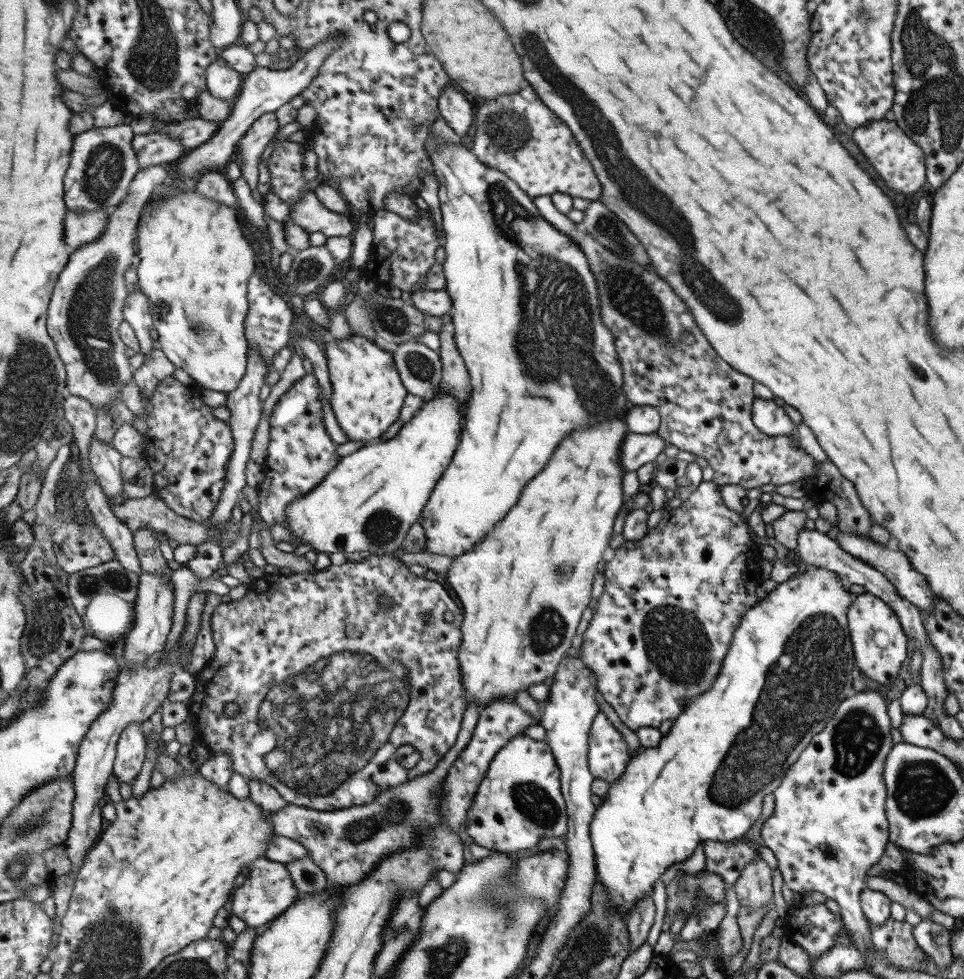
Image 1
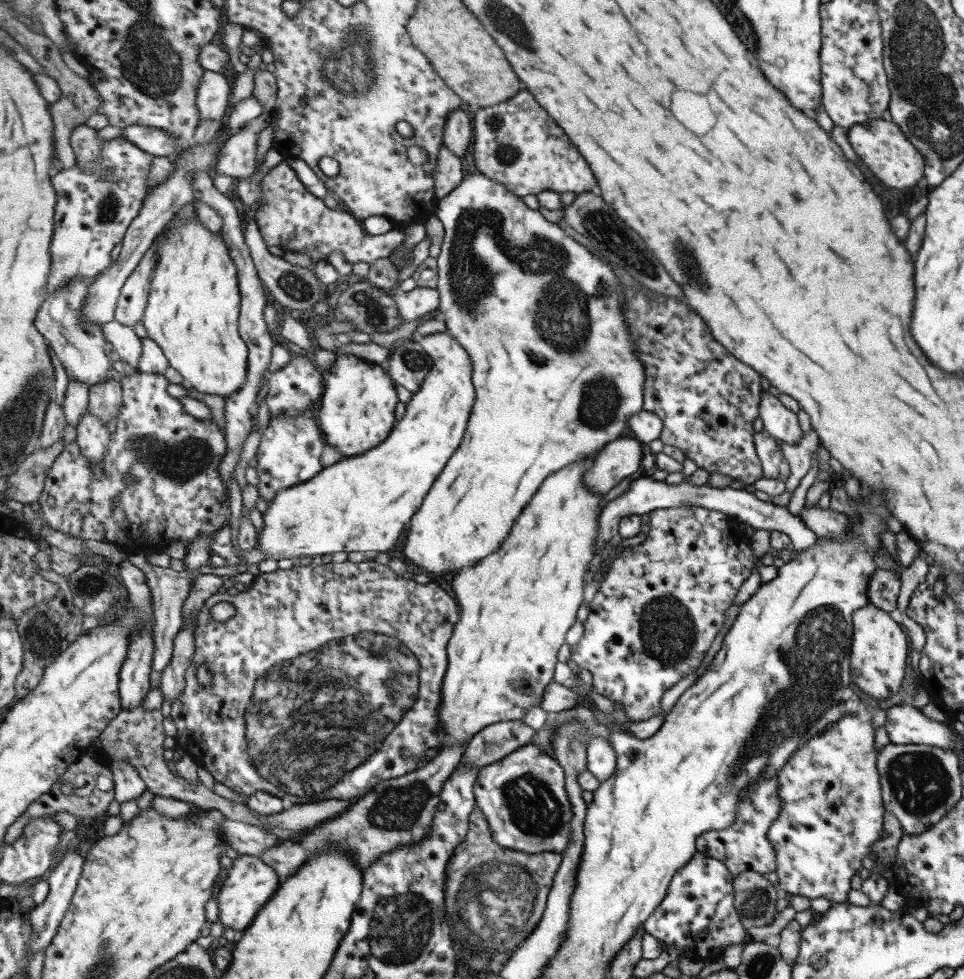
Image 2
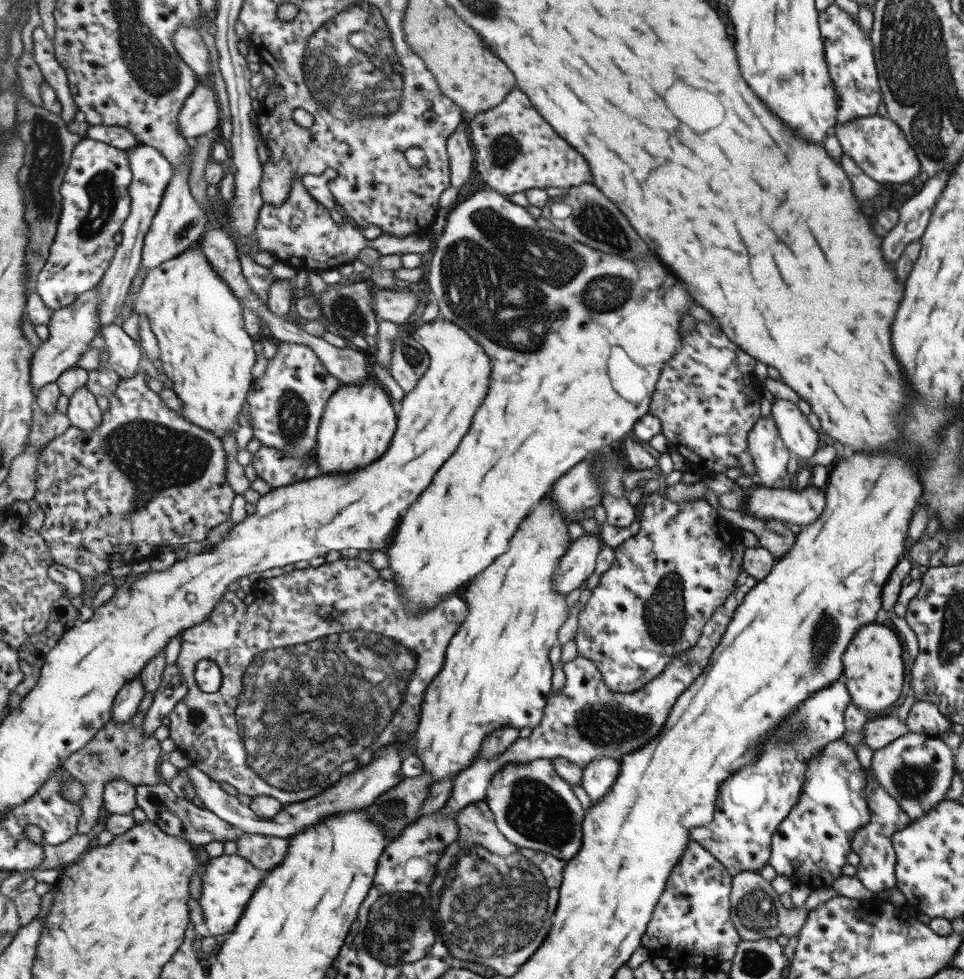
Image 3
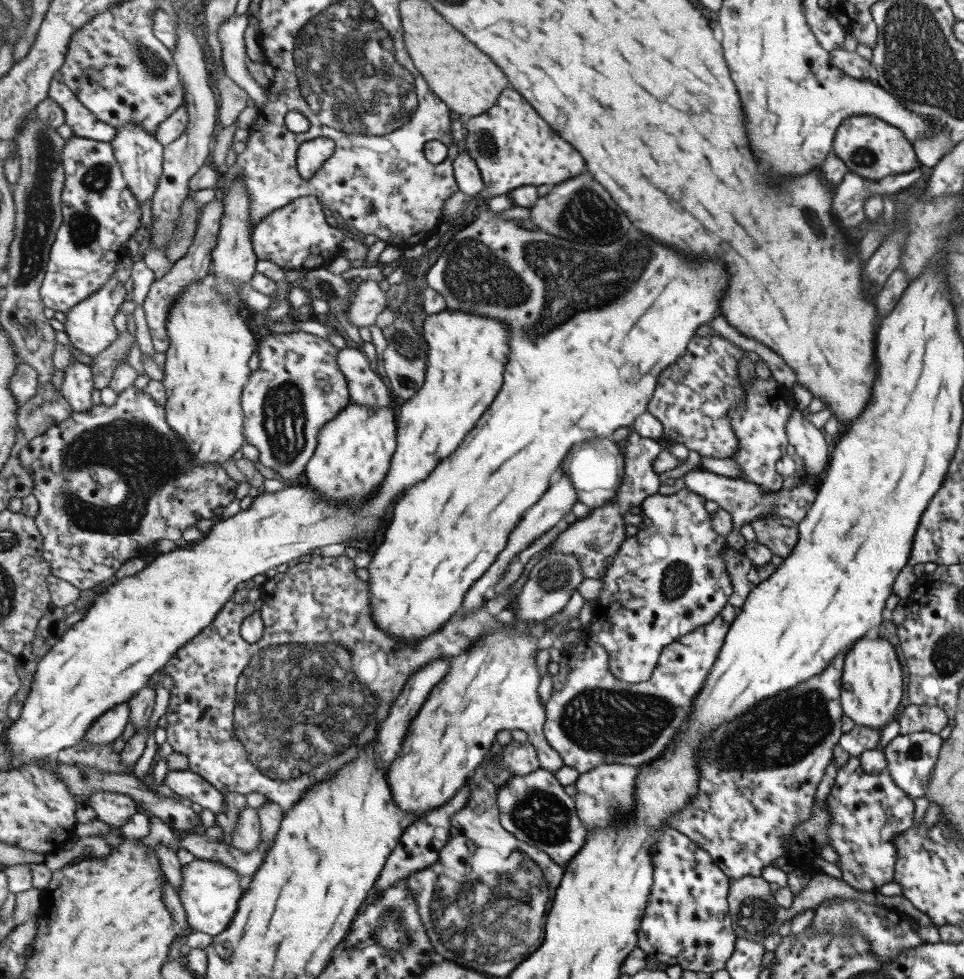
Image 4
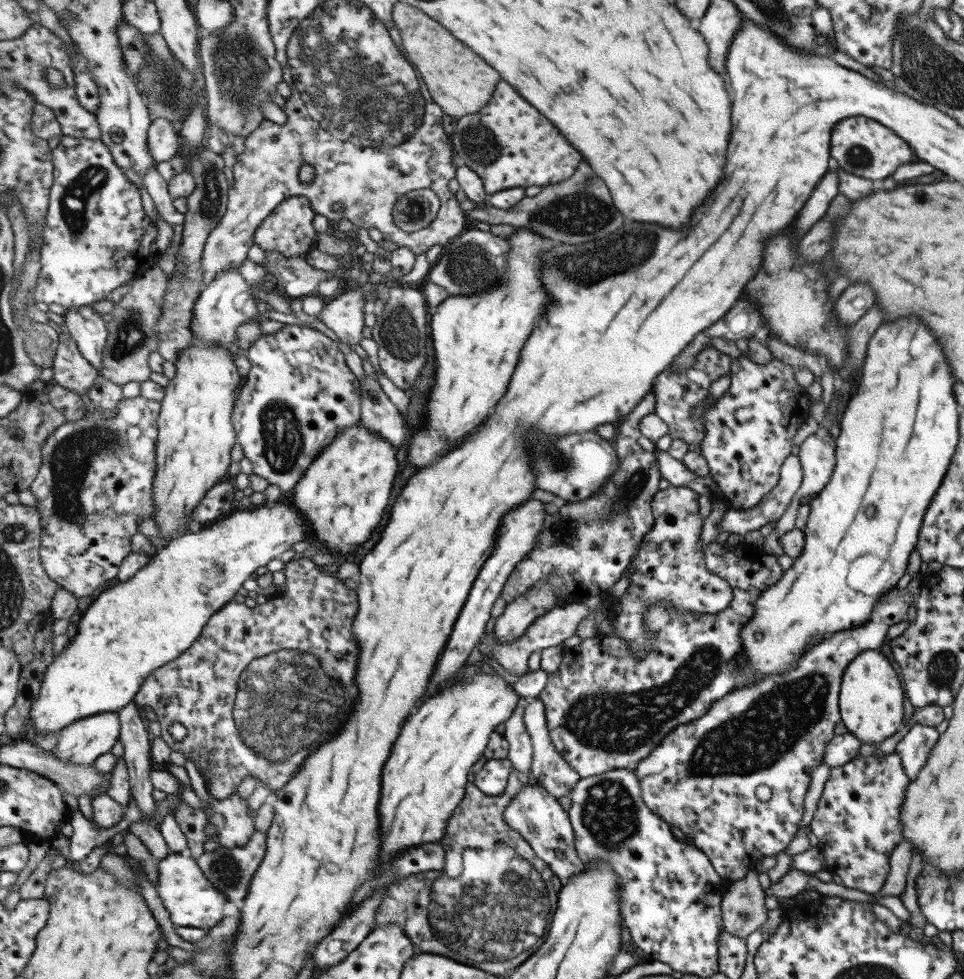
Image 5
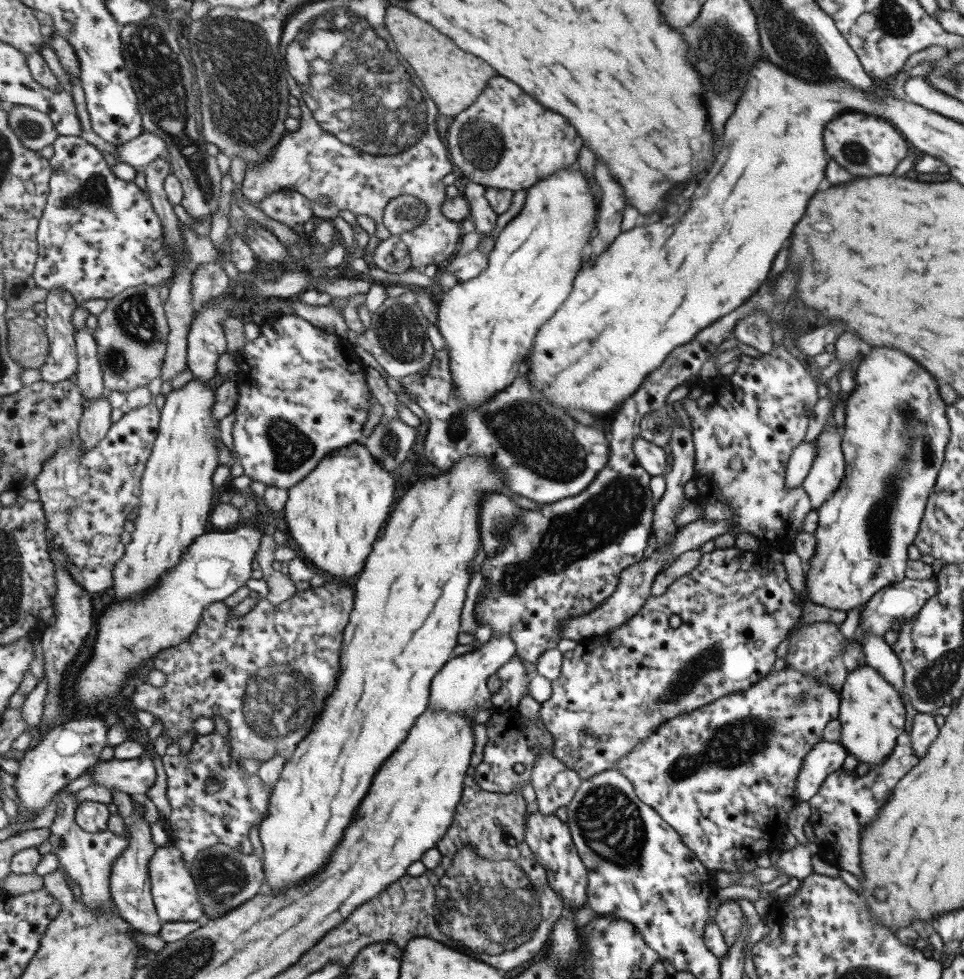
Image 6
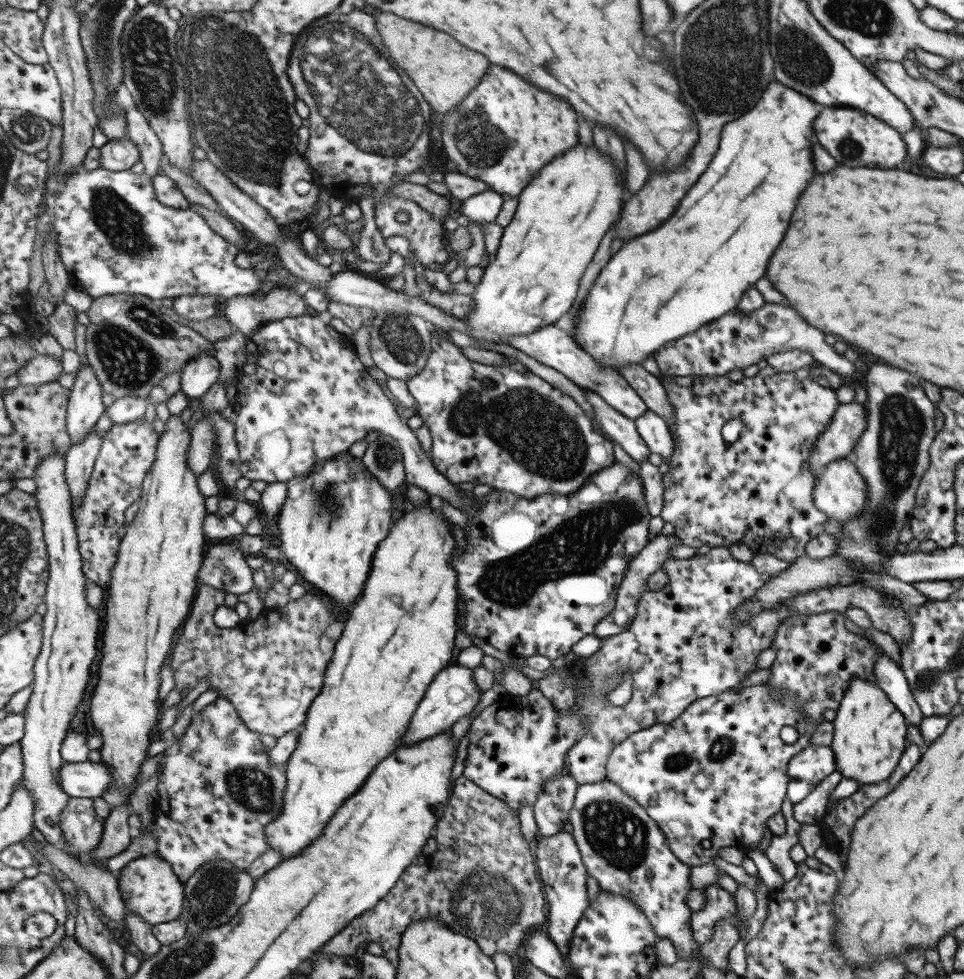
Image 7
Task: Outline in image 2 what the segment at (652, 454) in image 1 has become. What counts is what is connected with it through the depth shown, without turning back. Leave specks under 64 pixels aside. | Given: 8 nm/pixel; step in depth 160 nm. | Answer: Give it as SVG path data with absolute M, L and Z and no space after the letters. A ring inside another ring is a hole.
M628 434L607 443L602 450L590 460L590 467L583 472L583 484L594 494L605 494L618 482L633 474L639 468L641 460L641 442Z

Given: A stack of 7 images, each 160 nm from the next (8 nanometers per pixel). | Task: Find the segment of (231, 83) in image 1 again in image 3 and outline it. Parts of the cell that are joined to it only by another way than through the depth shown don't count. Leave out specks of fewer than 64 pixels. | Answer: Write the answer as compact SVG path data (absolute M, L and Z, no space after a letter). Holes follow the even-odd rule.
M204 77L179 117L179 127L187 138L203 137L219 128L222 116L217 100L210 77Z

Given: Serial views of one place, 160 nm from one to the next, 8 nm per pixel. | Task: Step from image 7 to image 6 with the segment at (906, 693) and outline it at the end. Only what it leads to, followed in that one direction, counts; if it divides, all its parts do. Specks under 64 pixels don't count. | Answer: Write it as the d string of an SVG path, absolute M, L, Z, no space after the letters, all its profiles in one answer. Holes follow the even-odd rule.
M865 636L860 648L865 664L874 668L901 696L904 693L903 671L899 659L879 636Z

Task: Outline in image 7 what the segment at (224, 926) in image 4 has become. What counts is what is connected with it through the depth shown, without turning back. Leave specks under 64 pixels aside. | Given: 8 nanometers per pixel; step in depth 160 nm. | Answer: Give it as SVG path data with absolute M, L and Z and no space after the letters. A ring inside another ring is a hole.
M157 854L127 864L120 871L118 885L128 910L142 916L149 924L173 922L183 914L183 905L187 902L186 885L179 880L171 864Z

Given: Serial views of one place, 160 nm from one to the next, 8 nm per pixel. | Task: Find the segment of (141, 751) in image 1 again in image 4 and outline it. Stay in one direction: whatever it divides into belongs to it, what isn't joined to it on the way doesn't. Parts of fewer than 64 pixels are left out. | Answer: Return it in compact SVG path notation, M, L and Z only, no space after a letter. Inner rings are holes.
M98 792L89 798L89 806L95 810L97 818L111 826L123 826L137 814L136 800L120 792Z

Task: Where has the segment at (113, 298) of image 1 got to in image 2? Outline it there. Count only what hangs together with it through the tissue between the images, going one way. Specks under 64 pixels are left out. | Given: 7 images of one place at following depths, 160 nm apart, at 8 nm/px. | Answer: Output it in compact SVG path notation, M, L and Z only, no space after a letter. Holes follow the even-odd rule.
M84 276L72 278L72 282L68 282L64 288L58 288L54 294L48 295L35 319L35 326L46 337L48 344L63 364L68 382L85 382L90 388L109 380L109 368L113 364L105 352L105 342L108 340L104 335L104 324L90 322L82 314L90 286L97 279L98 277Z

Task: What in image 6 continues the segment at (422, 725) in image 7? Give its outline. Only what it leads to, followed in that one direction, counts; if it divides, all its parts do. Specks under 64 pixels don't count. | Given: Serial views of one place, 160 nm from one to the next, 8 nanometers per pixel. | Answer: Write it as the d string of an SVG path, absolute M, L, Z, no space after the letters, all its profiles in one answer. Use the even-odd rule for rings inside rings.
M508 634L494 636L485 647L476 651L458 652L442 671L434 678L431 687L430 708L435 711L449 711L467 715L475 725L487 724L493 715L494 702L487 682L493 674L497 675L504 664L517 656L517 645Z

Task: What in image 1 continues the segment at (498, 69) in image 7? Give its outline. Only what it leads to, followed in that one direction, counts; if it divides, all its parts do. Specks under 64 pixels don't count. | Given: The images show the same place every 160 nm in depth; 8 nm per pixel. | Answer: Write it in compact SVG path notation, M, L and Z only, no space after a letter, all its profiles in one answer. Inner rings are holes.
M527 86L511 95L483 102L475 112L477 125L472 151L483 163L509 176L534 199L563 192L598 200L601 188L591 164L583 156L583 148L577 144L569 126L541 100L538 92Z

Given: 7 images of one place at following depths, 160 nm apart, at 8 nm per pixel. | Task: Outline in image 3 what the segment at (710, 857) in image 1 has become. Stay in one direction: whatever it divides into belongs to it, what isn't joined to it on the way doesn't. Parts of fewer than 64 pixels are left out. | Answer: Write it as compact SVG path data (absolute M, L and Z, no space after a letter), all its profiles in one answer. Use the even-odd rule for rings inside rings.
M839 679L812 692L762 740L755 763L738 768L719 783L712 821L690 828L689 838L715 857L732 877L740 872L757 873L768 864L771 835L797 802L808 760L841 737L845 731L843 713L849 703L849 693Z

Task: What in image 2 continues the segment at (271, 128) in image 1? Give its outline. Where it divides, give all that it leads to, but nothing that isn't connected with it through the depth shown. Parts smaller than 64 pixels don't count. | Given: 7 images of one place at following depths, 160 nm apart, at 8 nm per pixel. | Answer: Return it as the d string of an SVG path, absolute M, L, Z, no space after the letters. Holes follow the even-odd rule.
M264 113L229 138L221 148L221 158L215 165L213 175L228 176L235 180L253 176L257 172L257 138L264 128L272 125L272 120L273 114Z

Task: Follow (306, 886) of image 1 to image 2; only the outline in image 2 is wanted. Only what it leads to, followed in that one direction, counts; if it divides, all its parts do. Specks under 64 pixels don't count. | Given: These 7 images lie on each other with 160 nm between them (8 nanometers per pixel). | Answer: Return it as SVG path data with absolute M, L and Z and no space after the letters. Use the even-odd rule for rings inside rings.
M292 840L281 841L264 851L260 858L270 864L282 879L300 871L309 860L308 850L301 843Z

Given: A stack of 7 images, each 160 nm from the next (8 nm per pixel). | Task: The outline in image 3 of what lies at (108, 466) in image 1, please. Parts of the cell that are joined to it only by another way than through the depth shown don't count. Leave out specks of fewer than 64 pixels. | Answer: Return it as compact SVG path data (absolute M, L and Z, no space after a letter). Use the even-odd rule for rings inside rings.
M83 386L75 390L69 398L67 415L72 420L72 424L82 428L86 433L101 426L104 411L97 404L97 397Z

